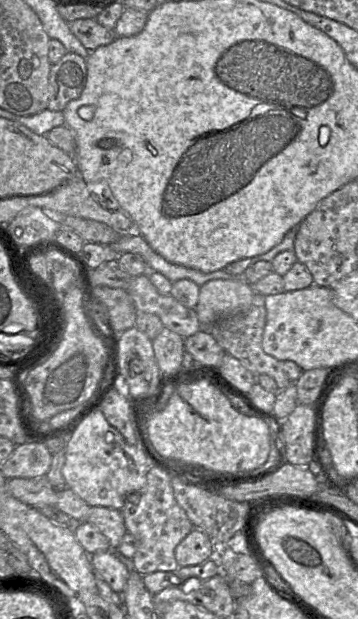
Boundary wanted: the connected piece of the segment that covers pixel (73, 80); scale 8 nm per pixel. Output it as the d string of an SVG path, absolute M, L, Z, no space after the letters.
M67 52L50 68L50 111L63 111L67 104L79 98L87 79L86 59Z

